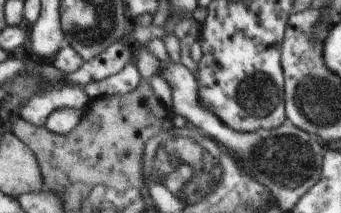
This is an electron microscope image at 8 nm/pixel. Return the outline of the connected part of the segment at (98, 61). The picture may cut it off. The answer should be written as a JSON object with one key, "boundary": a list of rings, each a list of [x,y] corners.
{"boundary":[[[125,40],[113,43],[112,46],[102,50],[101,54],[92,58],[90,62],[83,63],[79,70],[66,73],[64,82],[72,86],[76,84],[84,90],[88,84],[120,72],[126,64],[133,62],[132,54],[132,48],[125,43]]]}

